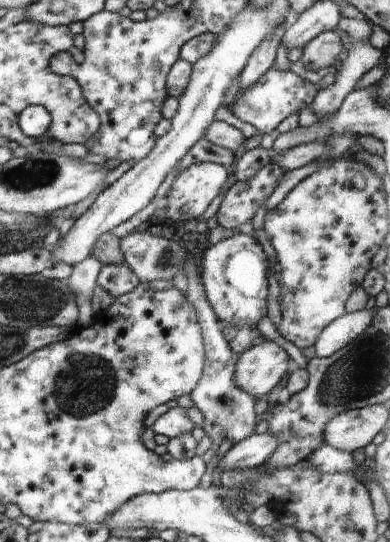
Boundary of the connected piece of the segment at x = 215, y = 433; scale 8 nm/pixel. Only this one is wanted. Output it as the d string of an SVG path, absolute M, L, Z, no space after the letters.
M185 262L184 268L188 280L187 299L196 310L204 338L202 377L199 379L197 386L190 392L190 395L194 406L199 408L201 414L204 416L203 430L211 438L213 447L216 449L226 438L232 440L235 444L254 433L257 424L255 422L255 418L257 418L255 414L255 402L257 399L241 390L233 380L237 360L233 358L233 352L229 343L223 336L224 330L222 324L207 300L195 263Z

